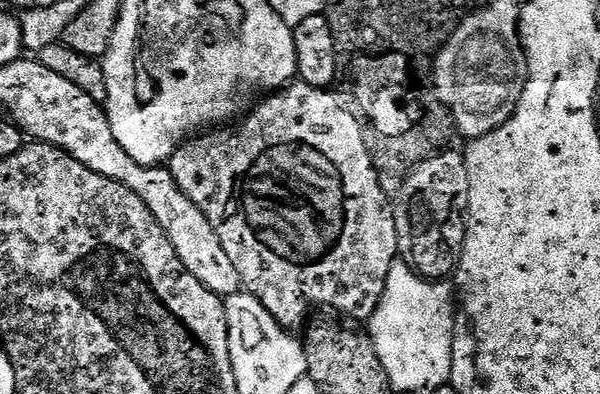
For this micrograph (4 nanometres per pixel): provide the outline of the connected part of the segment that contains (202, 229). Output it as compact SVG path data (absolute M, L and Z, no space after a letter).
M121 145L117 146L117 175L111 180L127 185L129 189L151 210L168 239L176 249L182 267L185 267L205 288L211 289L217 295L228 297L236 295L242 288L238 269L232 264L231 257L224 252L223 243L215 233L210 219L189 197L178 188L173 174L167 167L146 168L138 165L129 157Z

